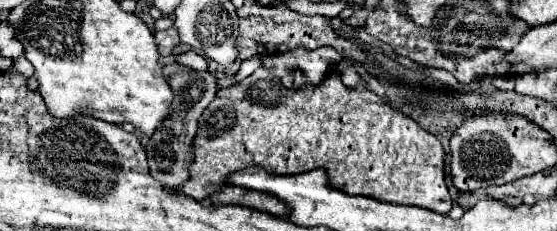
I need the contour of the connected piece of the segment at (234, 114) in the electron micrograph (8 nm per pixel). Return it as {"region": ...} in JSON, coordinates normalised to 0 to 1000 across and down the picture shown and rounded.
{"region":[[[465,290],[443,342],[436,342],[436,351],[415,368],[415,377],[393,385],[390,420],[382,429],[382,446],[364,481],[364,498],[357,506],[357,567],[346,593],[346,697],[339,714],[339,775],[325,810],[318,810],[314,827],[318,835],[336,835],[336,844],[343,844],[354,870],[372,870],[386,827],[393,827],[397,810],[408,801],[408,766],[415,749],[443,732],[451,714],[472,723],[479,749],[490,749],[490,758],[530,758],[530,749],[551,749],[551,740],[562,740],[562,732],[580,732],[587,749],[591,801],[609,818],[609,827],[616,827],[616,835],[623,835],[623,844],[655,844],[655,853],[666,853],[666,861],[680,861],[680,870],[691,870],[691,879],[713,879],[713,887],[749,887],[749,896],[770,905],[770,913],[803,931],[810,913],[810,896],[813,896],[813,870],[810,870],[806,818],[799,801],[795,688],[799,688],[799,662],[795,662],[795,636],[792,636],[792,619],[788,619],[788,602],[781,584],[774,584],[763,558],[756,558],[738,506],[731,506],[731,498],[702,472],[698,455],[691,455],[688,429],[680,411],[666,403],[662,385],[652,385],[652,377],[648,385],[623,385],[612,359],[612,325],[605,307],[598,307],[576,368],[548,368],[540,385],[512,385],[504,368],[504,351],[490,333],[487,307]]]}

